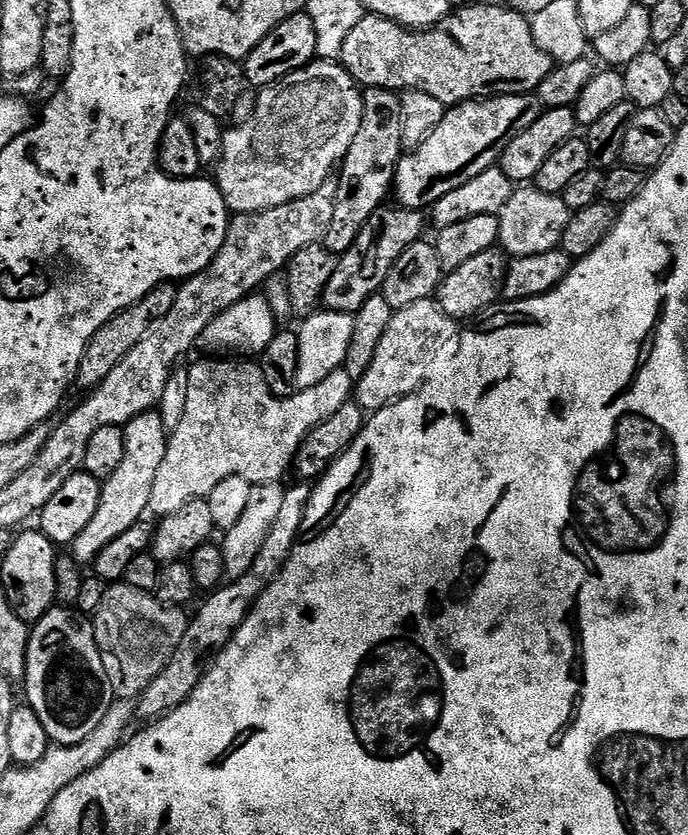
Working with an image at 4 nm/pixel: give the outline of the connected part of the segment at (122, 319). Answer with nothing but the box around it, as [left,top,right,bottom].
[76,283,176,390]

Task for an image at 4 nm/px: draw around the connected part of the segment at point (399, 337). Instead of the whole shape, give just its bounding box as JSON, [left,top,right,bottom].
[355,299,458,414]

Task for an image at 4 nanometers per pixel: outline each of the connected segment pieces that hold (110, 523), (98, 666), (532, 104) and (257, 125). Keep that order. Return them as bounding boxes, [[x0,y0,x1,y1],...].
[[70,410,170,566],[22,606,110,744],[394,94,541,209],[214,59,362,214]]

